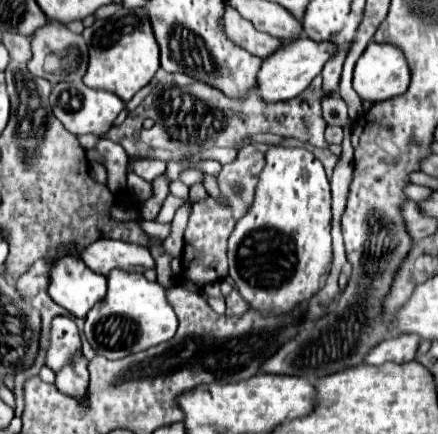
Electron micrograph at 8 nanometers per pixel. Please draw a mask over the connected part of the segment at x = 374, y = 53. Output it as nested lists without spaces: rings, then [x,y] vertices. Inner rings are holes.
[[[370,43],[366,51],[360,55],[354,67],[354,91],[360,95],[362,101],[384,101],[396,95],[406,93],[410,83],[410,69],[402,51],[394,45],[380,45]]]

